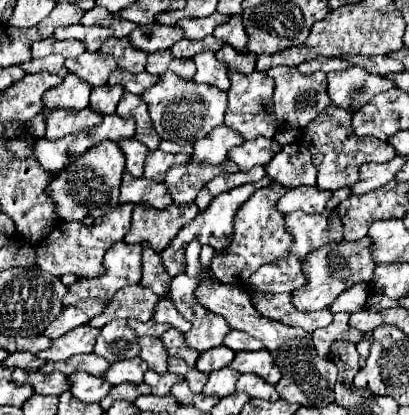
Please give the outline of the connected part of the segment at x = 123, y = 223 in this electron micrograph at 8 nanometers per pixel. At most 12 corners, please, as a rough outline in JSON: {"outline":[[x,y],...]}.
{"outline":[[132,204],[92,226],[60,222],[36,264],[92,278],[106,250],[130,232]]}

